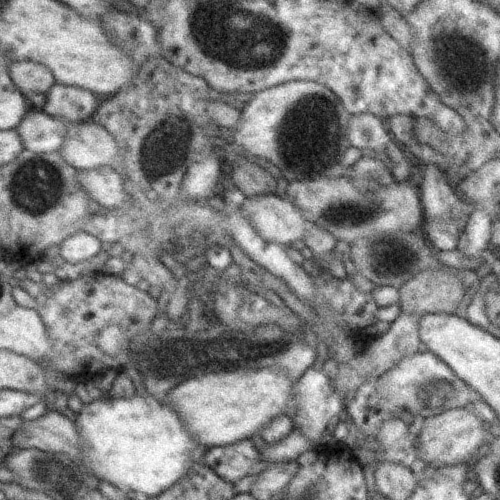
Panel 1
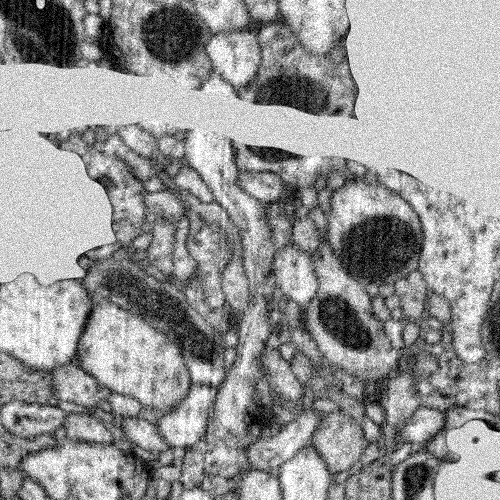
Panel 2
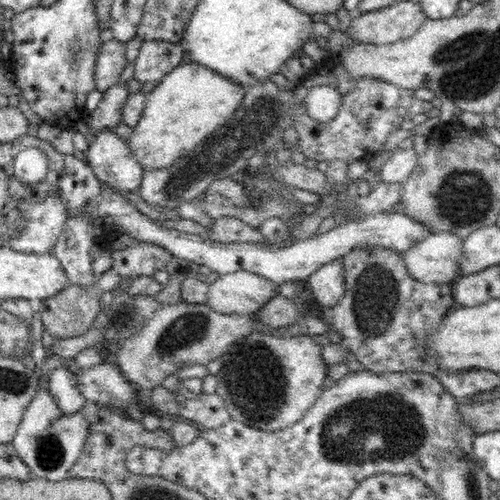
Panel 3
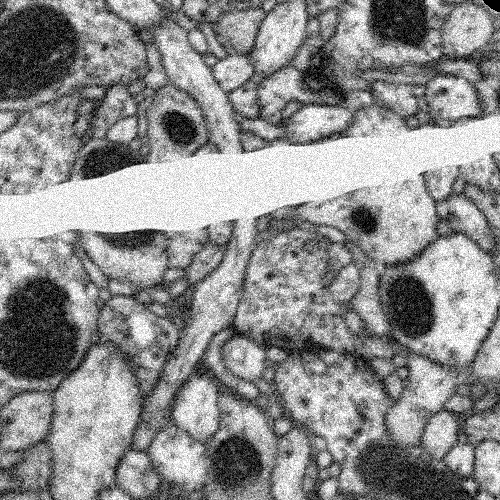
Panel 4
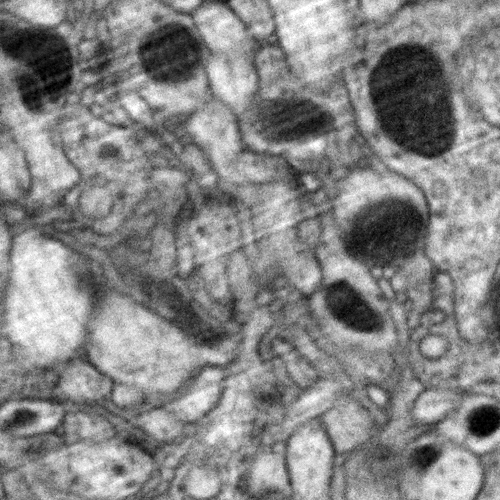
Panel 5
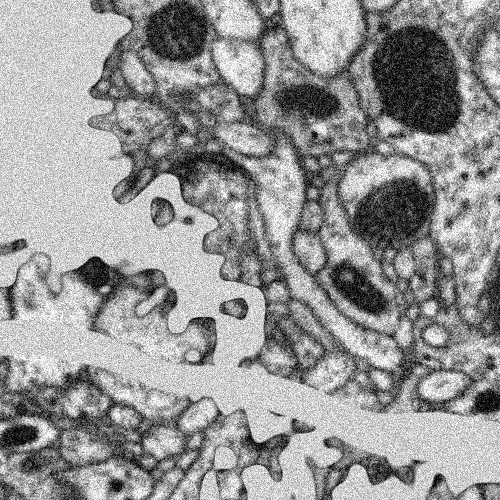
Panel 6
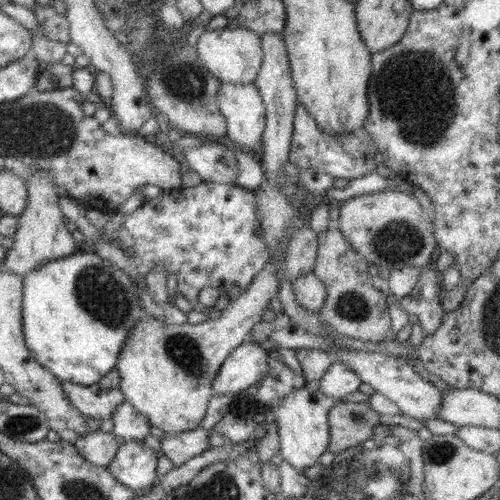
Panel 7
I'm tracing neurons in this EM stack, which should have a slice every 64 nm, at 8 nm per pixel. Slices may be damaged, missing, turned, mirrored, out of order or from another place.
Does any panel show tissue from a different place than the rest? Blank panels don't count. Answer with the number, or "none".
none

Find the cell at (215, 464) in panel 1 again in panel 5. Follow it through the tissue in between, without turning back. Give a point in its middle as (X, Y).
(77, 381)

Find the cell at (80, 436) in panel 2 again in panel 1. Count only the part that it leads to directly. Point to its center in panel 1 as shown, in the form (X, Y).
(275, 477)

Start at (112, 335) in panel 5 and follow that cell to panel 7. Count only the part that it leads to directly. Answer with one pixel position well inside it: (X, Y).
(166, 372)

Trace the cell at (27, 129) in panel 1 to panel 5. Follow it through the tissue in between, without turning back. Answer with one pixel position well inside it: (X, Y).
(225, 33)

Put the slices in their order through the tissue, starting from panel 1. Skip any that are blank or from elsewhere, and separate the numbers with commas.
1, 3, 2, 5, 6, 4, 7

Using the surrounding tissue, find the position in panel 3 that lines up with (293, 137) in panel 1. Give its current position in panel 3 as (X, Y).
(271, 369)

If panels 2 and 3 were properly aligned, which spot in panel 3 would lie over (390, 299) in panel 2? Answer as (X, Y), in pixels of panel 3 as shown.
(198, 388)

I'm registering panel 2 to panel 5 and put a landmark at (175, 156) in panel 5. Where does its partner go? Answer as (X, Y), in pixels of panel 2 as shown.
(170, 180)

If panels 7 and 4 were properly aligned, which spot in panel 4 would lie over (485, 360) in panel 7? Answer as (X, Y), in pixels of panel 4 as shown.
(87, 29)

